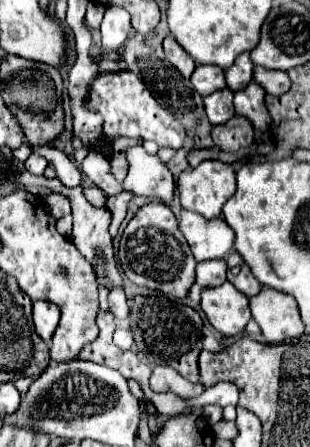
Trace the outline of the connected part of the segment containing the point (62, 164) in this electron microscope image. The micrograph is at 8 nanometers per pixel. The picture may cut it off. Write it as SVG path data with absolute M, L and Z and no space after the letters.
M44 145L33 146L33 153L43 156L43 158L47 158L47 160L51 160L51 162L55 164L57 178L59 178L65 186L69 186L69 188L79 186L79 182L81 182L81 172L79 172L79 168L65 156L65 152L61 152L59 148Z

